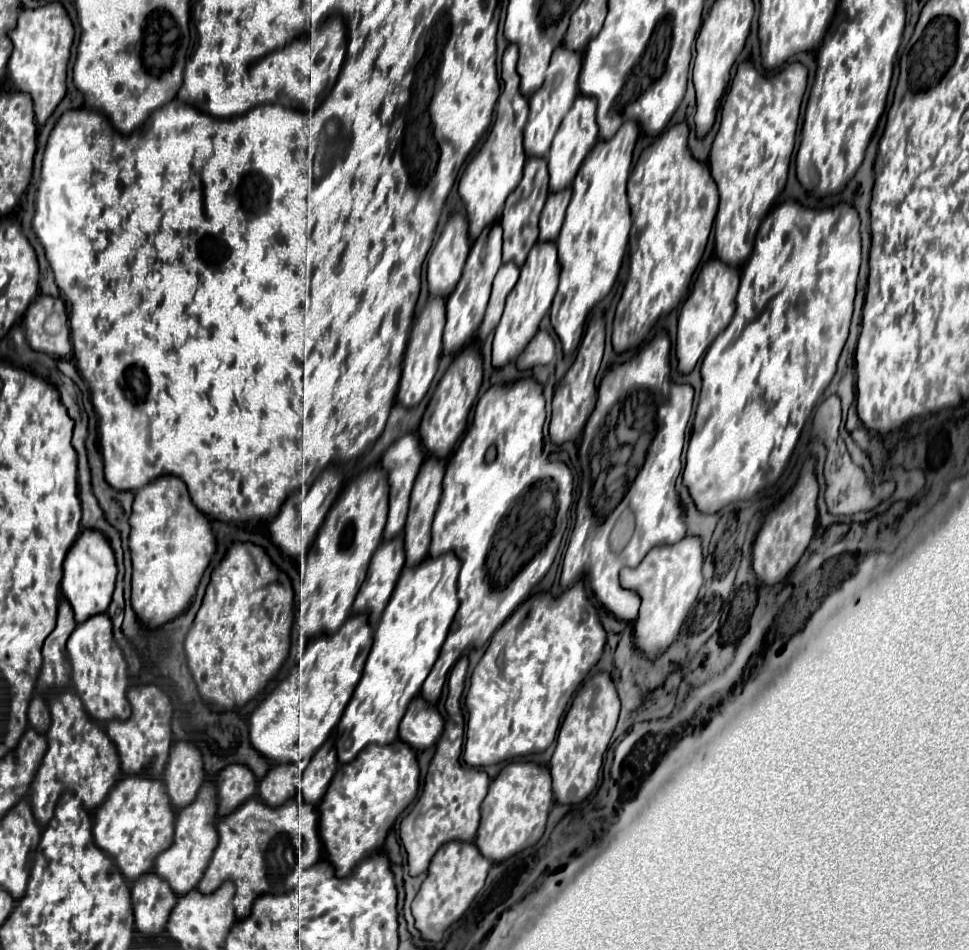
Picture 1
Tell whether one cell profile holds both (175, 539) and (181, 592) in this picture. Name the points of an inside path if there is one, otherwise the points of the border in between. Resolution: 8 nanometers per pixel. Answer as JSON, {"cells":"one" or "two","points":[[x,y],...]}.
{"cells":"one","points":[[185,566]]}

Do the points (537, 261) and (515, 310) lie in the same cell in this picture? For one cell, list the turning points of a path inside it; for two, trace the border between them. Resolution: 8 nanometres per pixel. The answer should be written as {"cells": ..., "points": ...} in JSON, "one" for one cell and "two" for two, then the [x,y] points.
{"cells":"one","points":[[528,284]]}

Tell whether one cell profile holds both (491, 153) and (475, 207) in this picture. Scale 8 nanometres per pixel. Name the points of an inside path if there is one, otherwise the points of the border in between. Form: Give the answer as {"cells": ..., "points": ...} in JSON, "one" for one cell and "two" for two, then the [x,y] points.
{"cells":"one","points":[[483,179]]}

